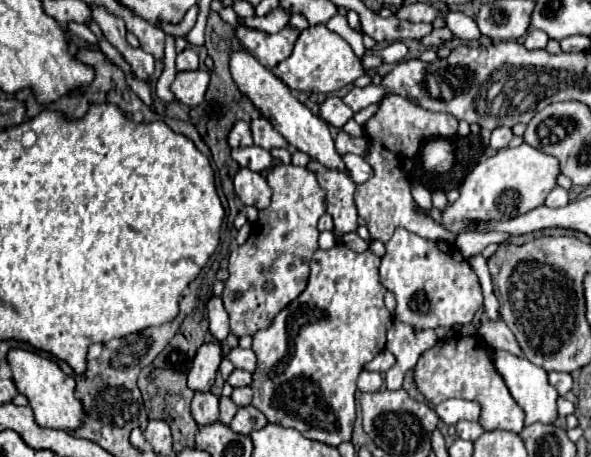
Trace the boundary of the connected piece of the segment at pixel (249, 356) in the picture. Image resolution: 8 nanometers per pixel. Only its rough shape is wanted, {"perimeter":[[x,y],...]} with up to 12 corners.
{"perimeter":[[238,346],[228,360],[240,370],[256,370],[256,354]]}

